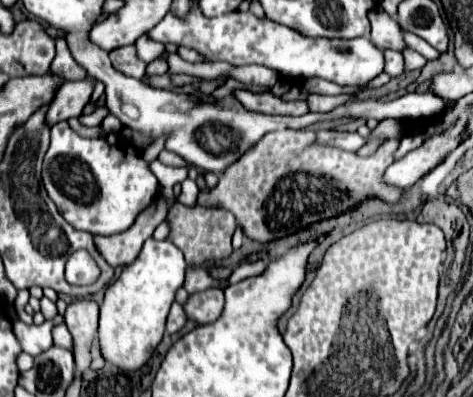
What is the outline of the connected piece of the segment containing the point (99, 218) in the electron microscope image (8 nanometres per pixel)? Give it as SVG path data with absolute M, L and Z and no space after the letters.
M66 121L52 127L50 147L44 155L42 183L60 215L72 227L98 235L126 231L158 193L158 179L142 159L142 153L124 135L108 133L98 139L84 139Z

